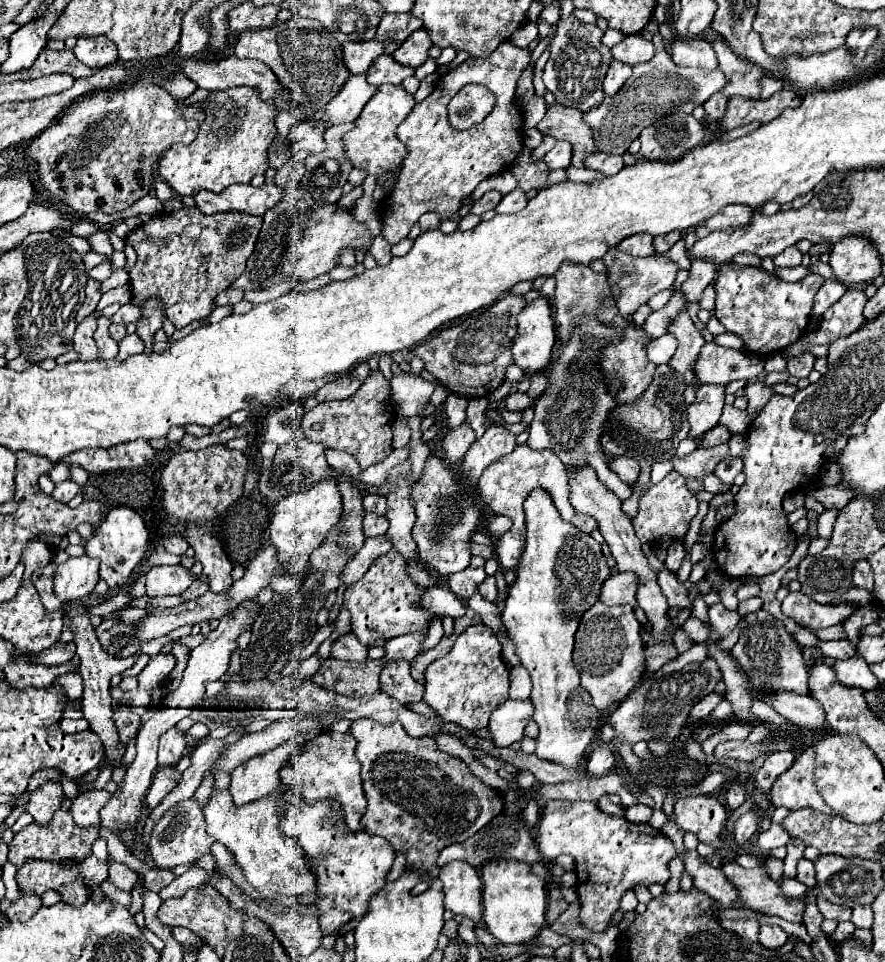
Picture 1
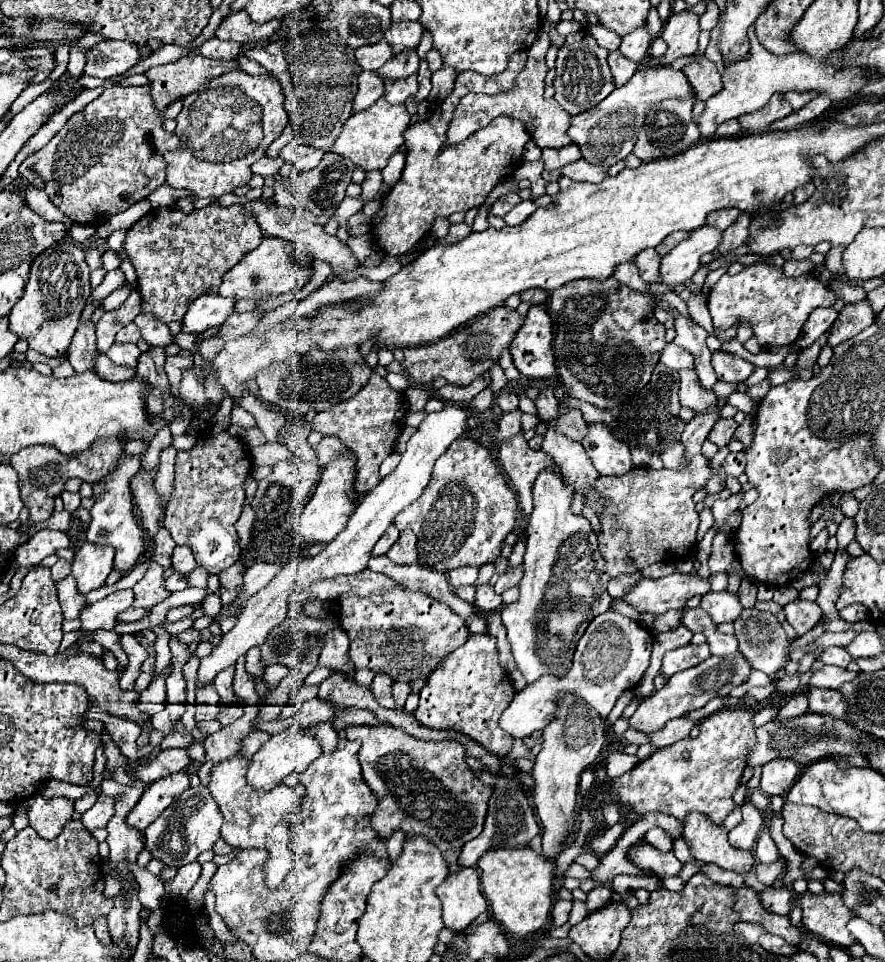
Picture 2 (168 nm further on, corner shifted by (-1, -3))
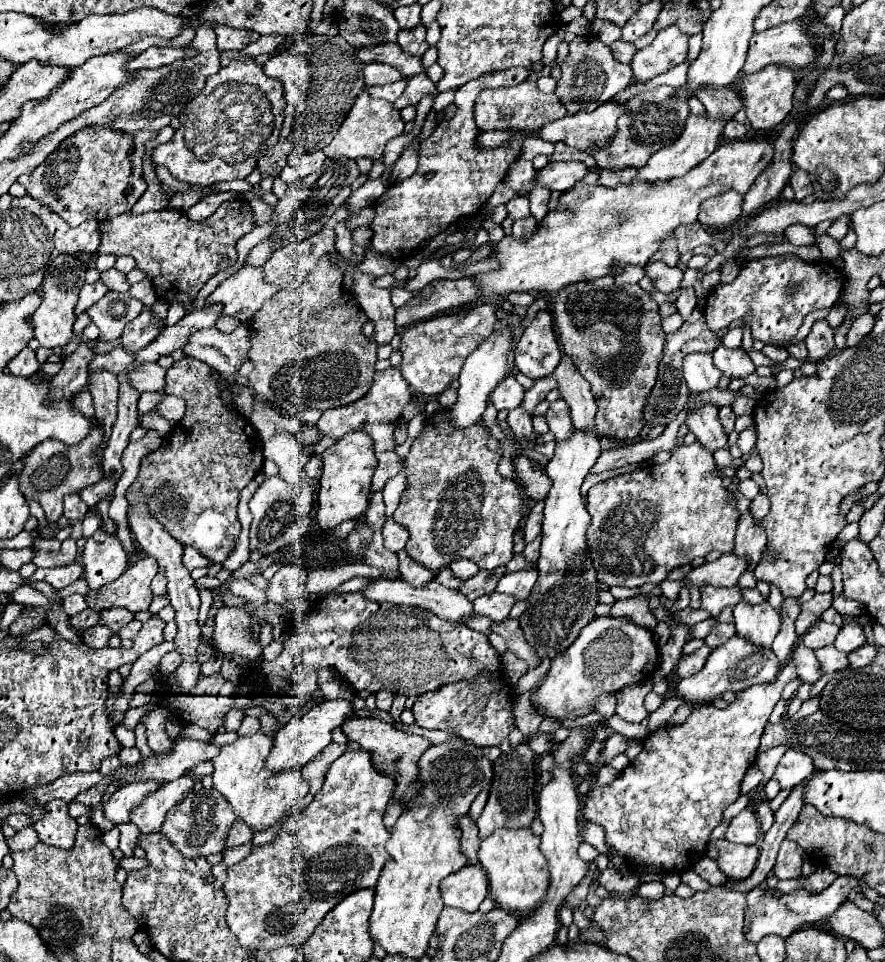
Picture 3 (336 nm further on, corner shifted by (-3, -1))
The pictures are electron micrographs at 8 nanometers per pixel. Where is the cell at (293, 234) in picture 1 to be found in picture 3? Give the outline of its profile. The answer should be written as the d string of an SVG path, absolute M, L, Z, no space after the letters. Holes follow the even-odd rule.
M244 265L208 295L206 307L220 303L222 315L236 317L240 323L244 323L264 305L268 297L272 297L272 291L276 291L276 287L268 287L268 283L264 283L262 267Z

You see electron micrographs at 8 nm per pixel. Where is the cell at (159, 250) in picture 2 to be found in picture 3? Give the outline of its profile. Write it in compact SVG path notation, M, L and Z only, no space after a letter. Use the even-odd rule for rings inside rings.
M236 199L222 203L212 217L204 223L194 223L182 211L156 211L134 215L130 211L104 219L98 225L102 237L98 255L132 255L136 259L136 267L146 271L152 279L158 297L168 303L182 303L186 311L190 311L194 297L202 289L202 285L214 277L220 269L228 269L238 259L236 241L254 229L252 207L248 201Z

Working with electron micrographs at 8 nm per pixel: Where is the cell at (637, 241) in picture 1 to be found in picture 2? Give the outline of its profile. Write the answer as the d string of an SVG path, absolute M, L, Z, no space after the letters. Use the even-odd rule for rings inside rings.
M652 247L640 251L638 257L634 257L634 265L638 267L640 277L646 283L658 283L658 261L660 261L660 255Z

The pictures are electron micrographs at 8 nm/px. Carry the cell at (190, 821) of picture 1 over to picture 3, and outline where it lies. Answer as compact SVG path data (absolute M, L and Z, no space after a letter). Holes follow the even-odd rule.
M214 787L212 789L200 789L192 791L180 807L174 807L168 813L168 819L164 821L162 833L172 839L172 845L178 847L180 853L186 857L208 857L212 853L222 853L226 849L226 835L232 827L232 823L238 819L230 803L220 795Z

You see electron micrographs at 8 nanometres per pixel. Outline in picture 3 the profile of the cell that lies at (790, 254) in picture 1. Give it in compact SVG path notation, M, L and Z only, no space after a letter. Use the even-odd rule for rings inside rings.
M800 223L790 225L790 227L784 231L784 235L786 235L788 241L794 243L794 245L810 245L810 243L814 243L810 229L804 227L804 225L800 225Z

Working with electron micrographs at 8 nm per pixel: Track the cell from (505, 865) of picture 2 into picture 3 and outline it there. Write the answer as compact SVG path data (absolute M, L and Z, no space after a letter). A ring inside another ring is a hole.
M498 829L482 839L478 851L480 863L490 881L490 897L506 911L526 917L538 903L542 903L548 889L546 859L540 853L540 837L532 829Z

